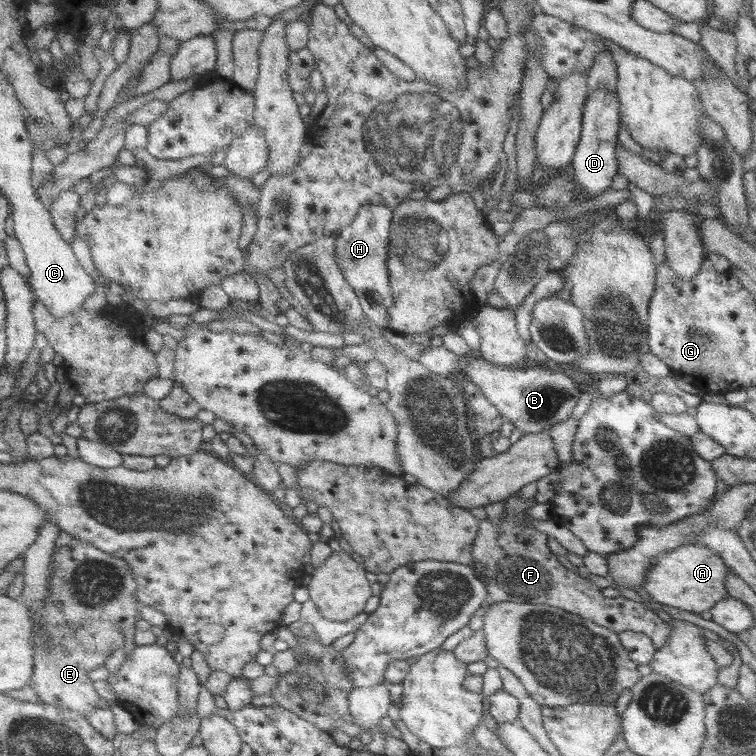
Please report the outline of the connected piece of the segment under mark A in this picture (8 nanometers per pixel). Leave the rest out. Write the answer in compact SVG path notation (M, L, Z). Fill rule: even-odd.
M694 544L680 546L650 560L650 567L643 584L643 595L686 612L698 614L706 612L728 595L725 578L729 571L726 566L722 558L718 558L712 550L704 546L694 546Z

